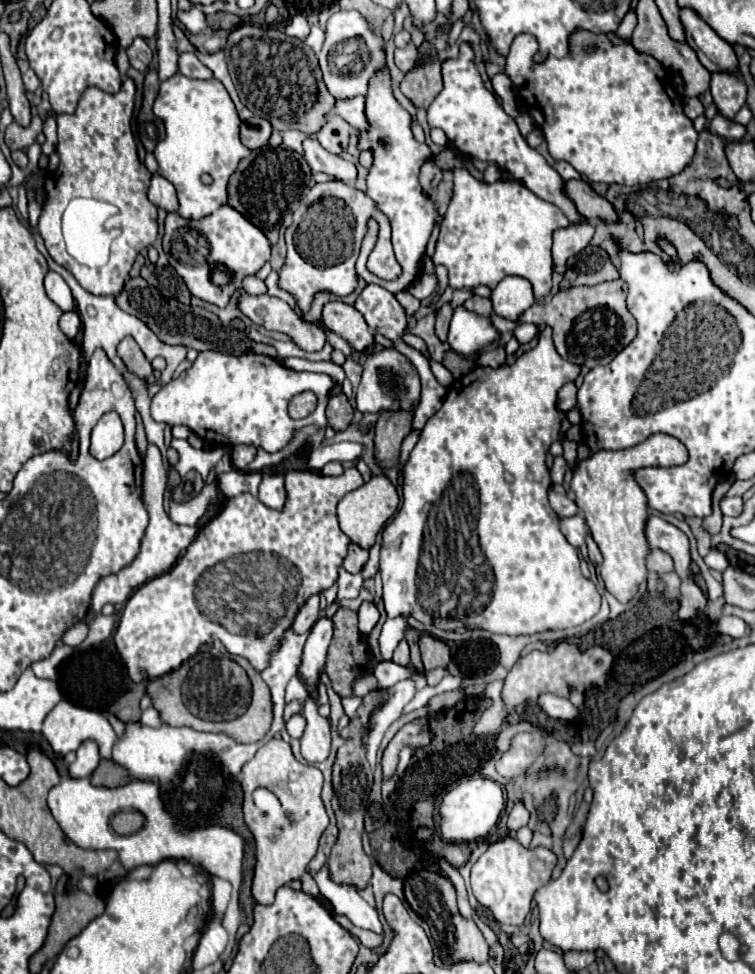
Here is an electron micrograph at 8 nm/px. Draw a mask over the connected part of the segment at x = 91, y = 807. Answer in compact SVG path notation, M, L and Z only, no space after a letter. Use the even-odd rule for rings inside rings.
M88 740L88 744L80 744L76 750L78 758L70 766L70 776L64 778L58 786L54 786L48 792L48 808L54 816L54 820L60 824L64 834L78 844L80 848L92 848L92 850L106 850L112 848L118 852L120 862L124 868L132 870L136 866L154 866L162 860L186 860L190 864L202 866L210 876L226 878L232 884L232 894L238 894L243 880L243 856L244 842L242 838L222 826L206 826L206 828L194 828L178 832L174 828L174 822L170 814L164 810L164 804L160 800L160 788L154 782L142 782L132 780L118 788L106 788L106 786L92 786L88 778L90 772L100 762L100 752L96 752L96 744ZM120 810L138 810L144 814L144 826L128 836L120 836L110 828L110 818Z

